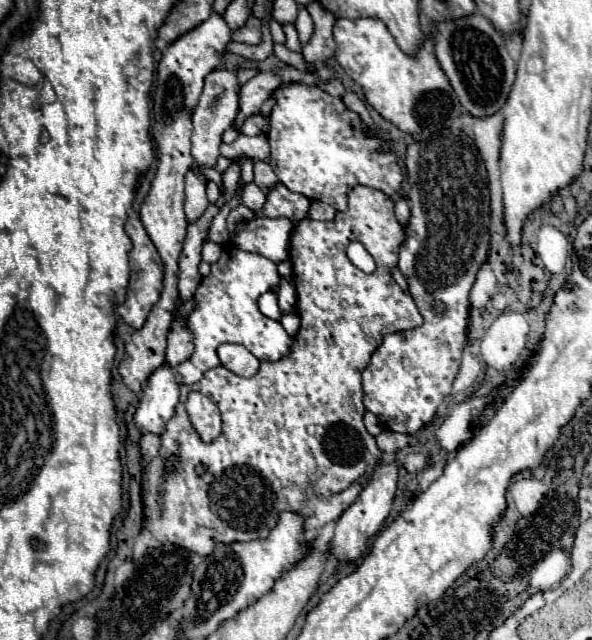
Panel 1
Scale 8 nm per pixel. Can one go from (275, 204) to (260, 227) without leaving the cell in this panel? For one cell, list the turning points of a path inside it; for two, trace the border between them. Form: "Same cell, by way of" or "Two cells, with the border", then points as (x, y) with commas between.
Two cells, with the border (261, 214), (271, 218), (288, 218), (294, 225)

